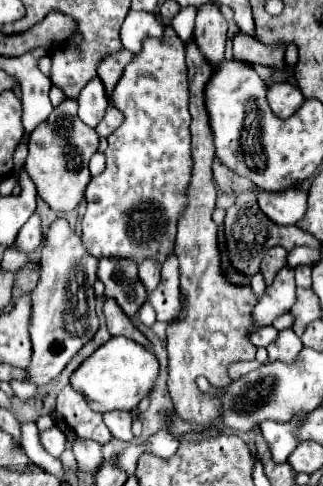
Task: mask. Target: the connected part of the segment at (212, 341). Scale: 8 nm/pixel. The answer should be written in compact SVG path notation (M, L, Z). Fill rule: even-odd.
M194 41L186 45L186 65L188 65L188 85L190 85L190 133L192 133L192 175L190 183L186 187L186 207L178 219L178 237L174 251L180 261L180 289L188 297L188 313L182 321L170 323L168 325L168 391L172 397L172 403L178 411L178 417L184 423L190 425L202 425L210 427L214 419L218 417L218 401L216 399L206 399L196 387L194 379L196 377L206 377L212 385L226 385L230 383L230 377L226 373L228 365L234 361L250 361L254 359L256 347L246 341L246 331L252 327L252 309L258 303L258 297L254 295L250 285L236 285L232 283L222 269L222 259L220 259L220 249L218 249L218 225L212 221L212 209L216 205L216 189L212 181L212 157L214 157L214 133L210 129L210 117L206 111L206 83L210 81L212 73L210 67L206 67L206 59L202 59L202 53L198 47L194 47Z

